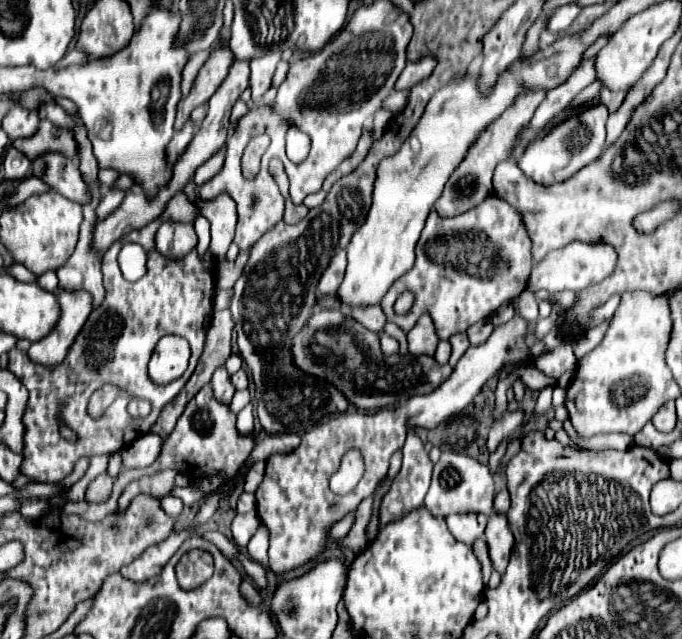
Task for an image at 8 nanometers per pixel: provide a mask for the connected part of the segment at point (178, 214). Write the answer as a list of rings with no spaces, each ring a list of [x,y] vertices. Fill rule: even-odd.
[[[180,191],[168,201],[168,205],[166,205],[162,215],[170,215],[170,219],[190,219],[190,221],[194,221],[196,219],[196,207]]]

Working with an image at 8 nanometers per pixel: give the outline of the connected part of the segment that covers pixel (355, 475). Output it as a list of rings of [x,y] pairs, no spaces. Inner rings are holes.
[[[350,449],[342,457],[342,463],[340,463],[338,471],[330,477],[330,489],[334,493],[354,491],[354,487],[362,479],[362,473],[364,473],[364,461],[362,461],[360,451],[358,449]]]

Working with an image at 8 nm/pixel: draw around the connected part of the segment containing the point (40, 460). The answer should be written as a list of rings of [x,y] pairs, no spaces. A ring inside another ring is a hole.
[[[162,217],[144,225],[142,229],[134,229],[122,239],[118,239],[102,257],[104,271],[104,287],[106,299],[102,307],[94,309],[80,331],[66,363],[58,367],[44,367],[32,363],[26,353],[12,349],[8,369],[22,381],[28,389],[30,397],[26,403],[26,411],[22,417],[24,423],[24,449],[22,449],[22,465],[20,473],[30,477],[32,481],[62,481],[74,469],[74,463],[82,455],[104,455],[116,453],[128,447],[138,435],[148,433],[156,423],[162,407],[172,401],[180,389],[190,379],[198,357],[204,349],[206,331],[212,319],[212,297],[214,297],[214,277],[208,273],[208,265],[214,263],[210,251],[204,259],[198,257],[196,249],[182,259],[182,263],[170,263],[170,259],[162,259],[158,251],[154,251],[154,231],[162,223]],[[124,243],[140,243],[148,251],[148,271],[136,281],[128,283],[118,267],[118,253]],[[164,335],[180,335],[192,347],[192,357],[186,375],[172,381],[170,385],[156,385],[148,377],[148,361],[150,355]],[[104,383],[114,383],[122,387],[122,395],[114,401],[102,417],[92,419],[88,415],[90,395],[100,389]],[[130,397],[142,397],[152,403],[152,413],[144,419],[132,419],[126,411]],[[56,413],[64,415],[64,421],[70,429],[78,433],[78,441],[66,441],[60,435]]]

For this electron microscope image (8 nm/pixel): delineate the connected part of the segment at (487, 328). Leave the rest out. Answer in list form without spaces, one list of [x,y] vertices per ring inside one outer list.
[[[486,319],[486,321],[474,323],[466,333],[468,333],[470,343],[472,343],[472,345],[478,345],[478,343],[482,343],[482,341],[486,341],[486,339],[490,337],[490,331],[492,331],[492,329],[494,329],[492,323]]]

